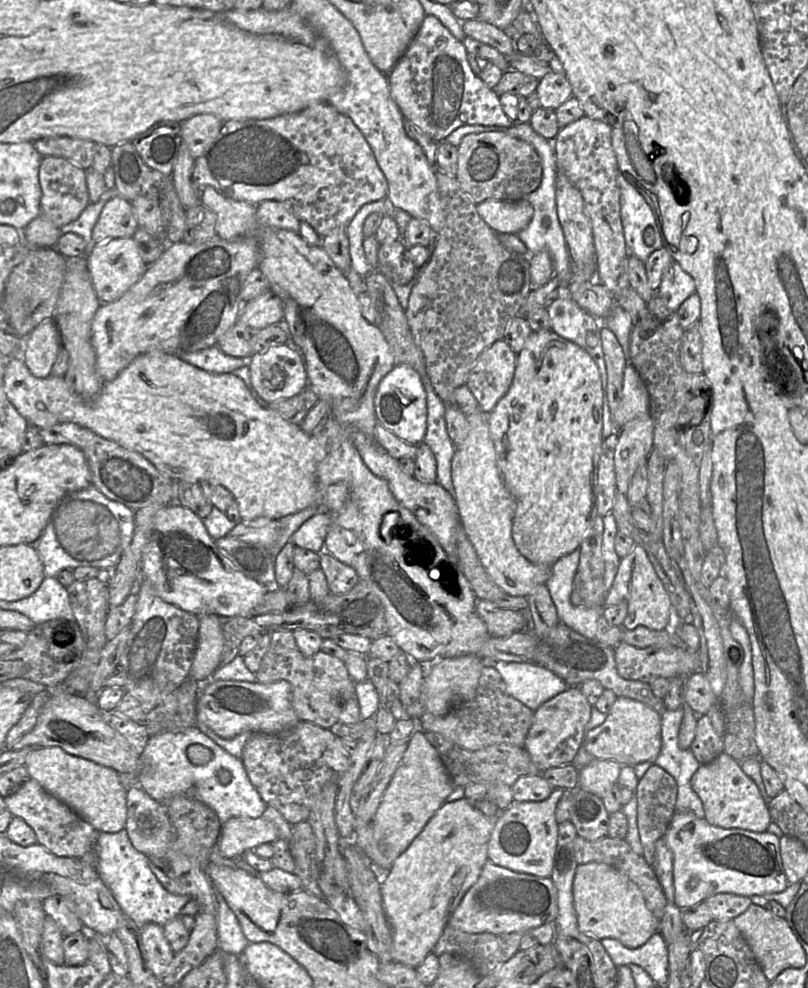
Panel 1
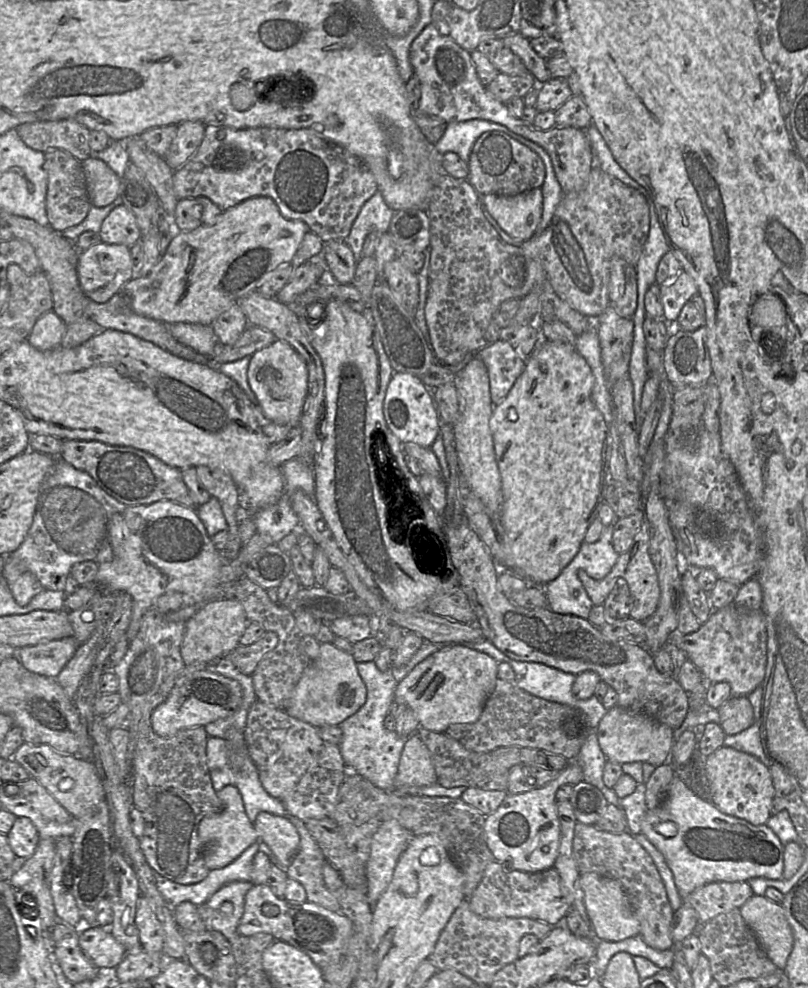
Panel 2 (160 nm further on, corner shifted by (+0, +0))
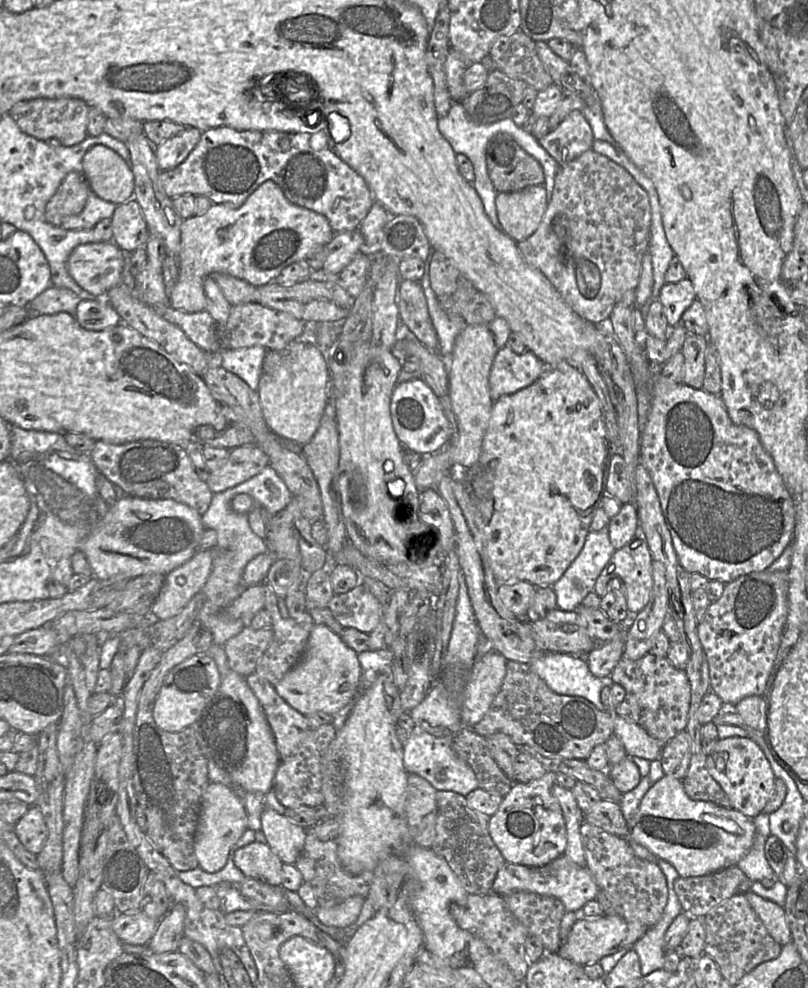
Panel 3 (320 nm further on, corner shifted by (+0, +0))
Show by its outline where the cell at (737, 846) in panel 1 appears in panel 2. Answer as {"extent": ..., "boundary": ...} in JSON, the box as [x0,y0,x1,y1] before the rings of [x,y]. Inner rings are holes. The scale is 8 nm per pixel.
{"extent":[641,776,784,899],"boundary":[[[674,776],[666,799],[657,807],[647,809],[641,823],[641,833],[662,853],[670,867],[682,899],[710,882],[748,881],[754,877],[781,879],[784,845],[765,824],[753,825],[746,820],[721,812],[712,802],[697,796],[678,776]]]}

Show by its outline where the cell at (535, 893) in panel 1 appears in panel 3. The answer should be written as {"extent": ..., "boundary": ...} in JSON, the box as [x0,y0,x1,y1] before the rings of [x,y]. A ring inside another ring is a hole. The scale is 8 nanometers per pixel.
{"extent":[491,854,601,911],"boundary":[[[564,854],[540,867],[504,862],[494,879],[491,892],[502,897],[515,892],[531,892],[559,899],[566,911],[581,911],[590,900],[597,898],[601,889],[586,866],[579,866]]]}

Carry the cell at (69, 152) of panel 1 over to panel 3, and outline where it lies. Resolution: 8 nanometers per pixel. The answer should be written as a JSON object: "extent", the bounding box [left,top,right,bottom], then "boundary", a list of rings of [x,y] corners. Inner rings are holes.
{"extent":[9,97,89,146],"boundary":[[[63,97],[19,101],[10,109],[9,113],[25,134],[38,140],[56,139],[64,146],[73,146],[81,143],[88,135],[88,111],[89,106],[85,101],[74,97]]]}

